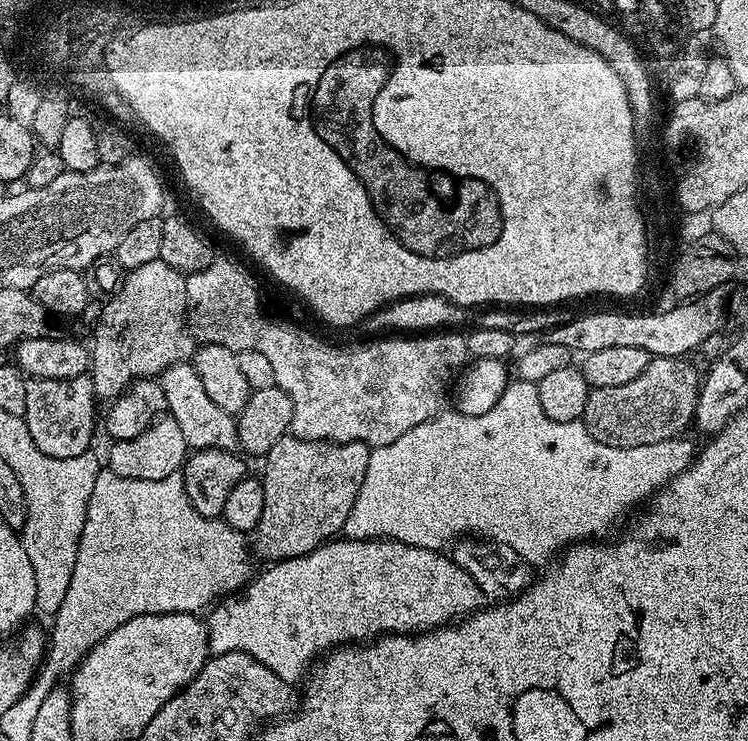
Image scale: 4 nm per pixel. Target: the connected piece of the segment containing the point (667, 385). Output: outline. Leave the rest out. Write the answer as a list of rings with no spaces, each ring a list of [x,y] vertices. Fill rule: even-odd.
[[[658,356],[649,359],[646,370],[638,374],[630,382],[622,386],[602,386],[592,388],[586,400],[582,422],[586,430],[598,442],[606,442],[610,446],[629,448],[630,446],[650,446],[654,442],[675,440],[681,435],[684,427],[693,423],[696,414],[696,400],[700,397],[701,377],[696,377],[694,369],[688,365],[687,359],[678,356]]]

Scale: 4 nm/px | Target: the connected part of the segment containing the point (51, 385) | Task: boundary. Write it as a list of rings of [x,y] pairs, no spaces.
[[[85,374],[78,378],[42,378],[41,380],[28,380],[26,386],[26,410],[23,420],[26,427],[29,428],[30,438],[34,445],[42,452],[49,455],[50,458],[75,458],[89,451],[93,447],[92,431],[98,428],[98,416],[96,420],[96,404],[98,397],[94,386],[92,385],[91,375]]]

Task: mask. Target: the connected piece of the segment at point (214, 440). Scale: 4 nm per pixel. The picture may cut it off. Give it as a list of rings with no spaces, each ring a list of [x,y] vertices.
[[[185,362],[174,364],[160,373],[158,382],[164,391],[168,403],[167,415],[178,422],[182,429],[182,438],[186,438],[189,449],[201,448],[226,448],[229,450],[237,447],[236,416],[231,412],[222,410],[222,406],[210,402],[210,394],[202,387],[202,378],[198,378],[195,363]]]

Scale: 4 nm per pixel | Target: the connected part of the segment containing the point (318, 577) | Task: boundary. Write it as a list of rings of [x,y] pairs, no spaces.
[[[333,538],[327,544],[318,546],[310,554],[302,554],[298,558],[289,560],[277,560],[264,573],[253,575],[252,579],[244,585],[238,592],[233,592],[211,605],[206,625],[208,629],[208,650],[211,655],[230,654],[231,652],[241,652],[250,654],[262,662],[278,678],[282,678],[286,683],[295,685],[296,680],[303,681],[306,673],[313,667],[314,661],[321,654],[341,646],[351,645],[353,642],[368,642],[373,638],[379,638],[385,634],[415,634],[417,632],[427,632],[434,628],[439,628],[445,624],[451,624],[457,618],[467,618],[473,612],[481,611],[486,597],[480,591],[478,583],[466,572],[466,570],[456,565],[452,558],[444,557],[443,551],[435,552],[429,548],[419,548],[410,546],[406,542],[397,540],[350,540],[347,538]]]

